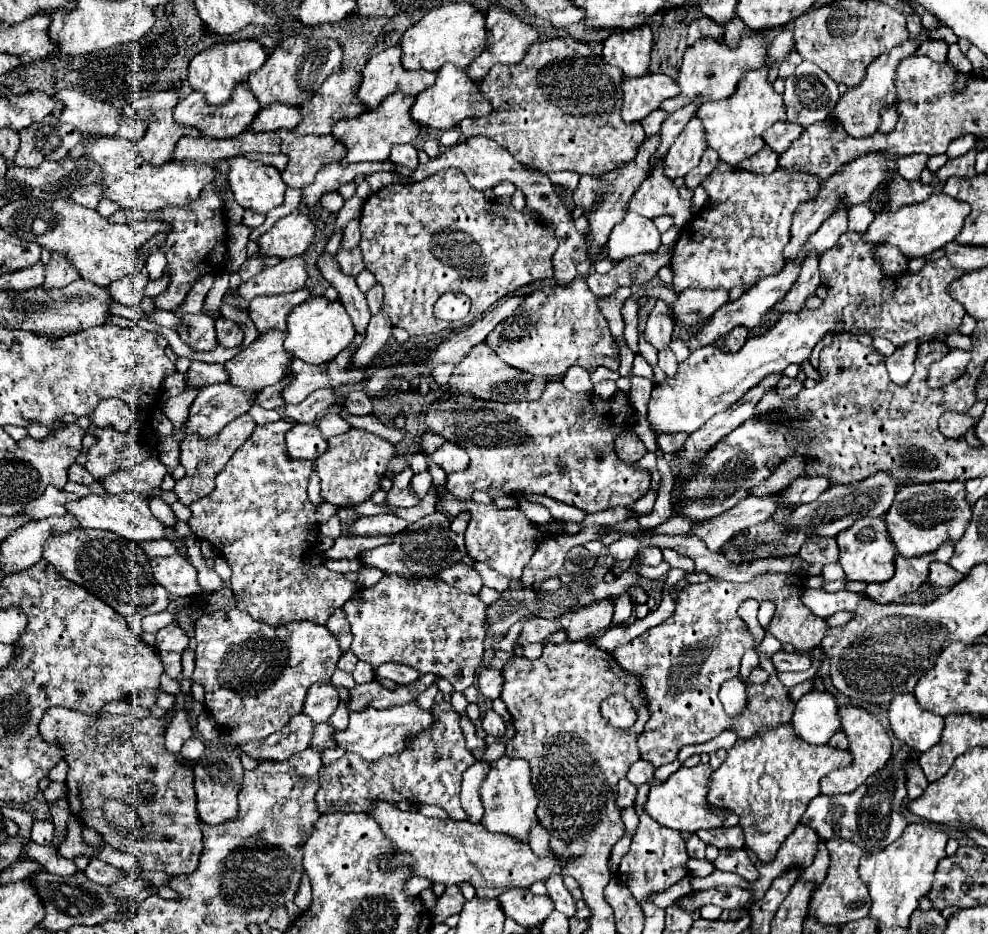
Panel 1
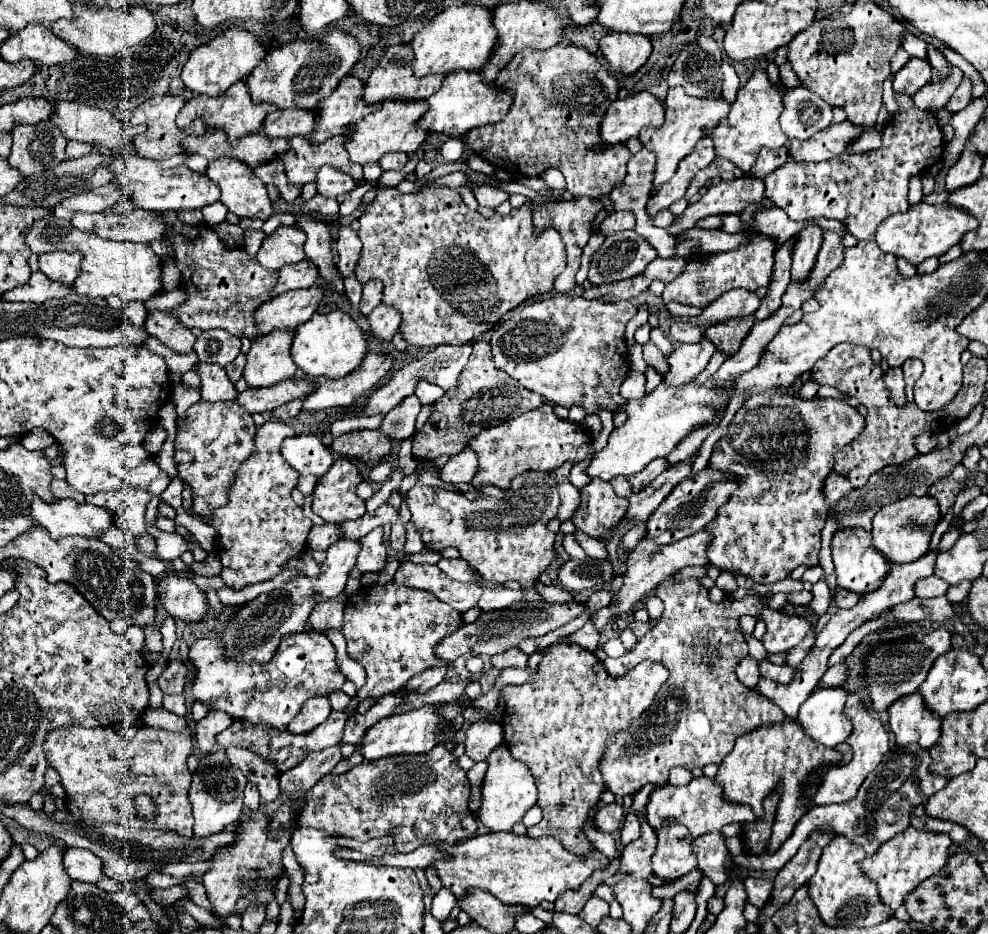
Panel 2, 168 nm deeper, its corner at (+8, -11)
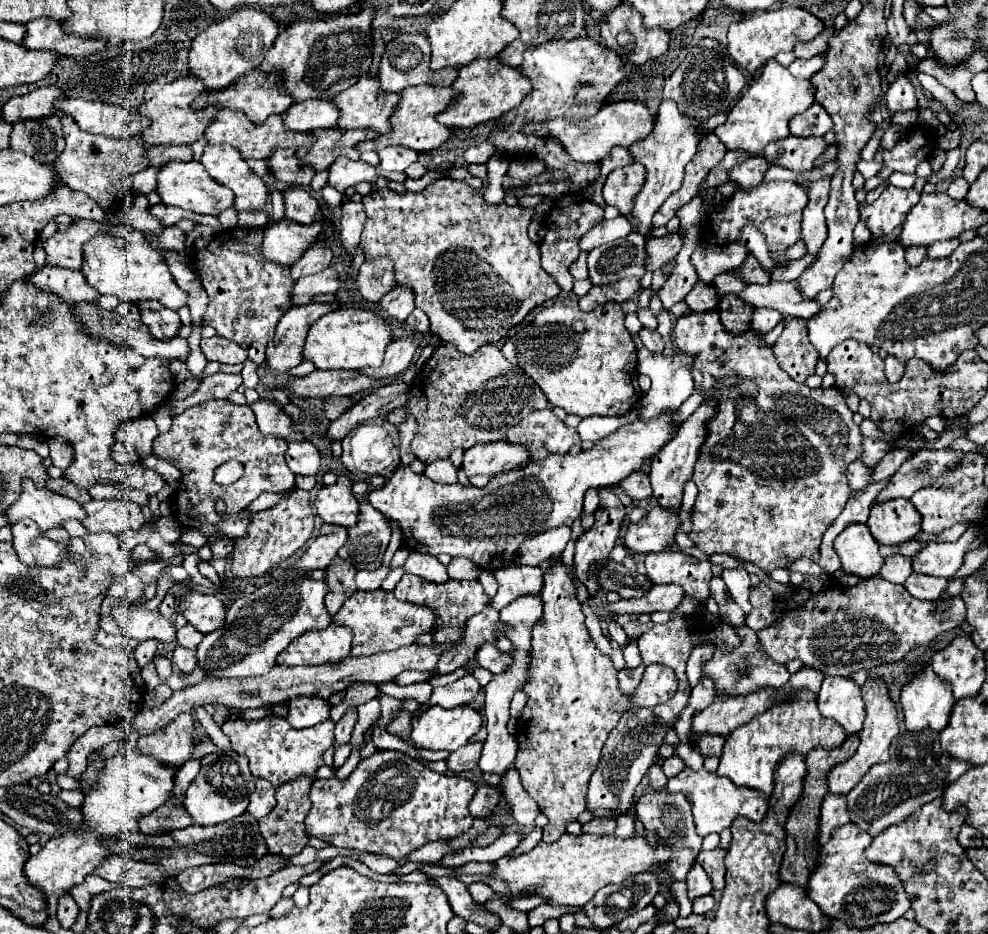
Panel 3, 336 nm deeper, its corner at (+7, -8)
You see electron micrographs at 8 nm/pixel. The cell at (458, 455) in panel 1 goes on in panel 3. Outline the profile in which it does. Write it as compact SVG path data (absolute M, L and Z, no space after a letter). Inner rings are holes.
M490 442L490 444L472 446L470 450L466 450L462 468L466 476L486 474L492 478L500 472L510 472L524 466L528 458L530 458L530 452L520 444Z

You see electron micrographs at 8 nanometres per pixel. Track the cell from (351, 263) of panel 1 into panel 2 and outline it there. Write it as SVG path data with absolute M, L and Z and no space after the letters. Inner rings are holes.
M343 227L339 231L337 237L337 253L339 253L339 261L337 261L337 269L343 277L351 277L355 271L355 265L359 261L359 253L361 253L361 241L357 237L355 231L351 231L349 227Z

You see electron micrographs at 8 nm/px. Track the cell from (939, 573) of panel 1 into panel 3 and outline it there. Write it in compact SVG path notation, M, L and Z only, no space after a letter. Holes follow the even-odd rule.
M910 574L904 582L904 588L908 594L912 594L918 600L936 600L946 590L948 580L946 578L930 578L926 574Z

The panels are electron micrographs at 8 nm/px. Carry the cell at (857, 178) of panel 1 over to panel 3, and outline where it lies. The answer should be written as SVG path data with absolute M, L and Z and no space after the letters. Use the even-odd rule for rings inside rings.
M756 308L754 314L752 314L752 322L750 322L750 328L760 332L760 334L766 334L770 332L778 322L780 322L782 314L778 314L776 310L762 310L762 308Z

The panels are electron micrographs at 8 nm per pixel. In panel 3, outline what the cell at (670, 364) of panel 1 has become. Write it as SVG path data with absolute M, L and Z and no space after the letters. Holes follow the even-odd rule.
M642 328L640 332L638 332L638 336L640 336L640 340L644 342L644 346L650 350L650 352L662 352L664 350L664 340L662 340L662 336L656 332L656 330L648 330L648 328Z

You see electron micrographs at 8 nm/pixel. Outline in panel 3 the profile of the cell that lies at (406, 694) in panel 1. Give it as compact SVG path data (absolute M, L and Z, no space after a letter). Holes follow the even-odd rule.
M266 716L262 720L228 720L222 724L222 732L230 738L232 750L248 758L252 776L264 778L276 788L300 776L314 776L324 764L324 750L334 744L334 724L330 720L312 726L310 730L294 730L286 718L280 716Z

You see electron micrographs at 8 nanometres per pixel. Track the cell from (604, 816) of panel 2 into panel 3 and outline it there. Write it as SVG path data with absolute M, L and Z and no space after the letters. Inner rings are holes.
M592 818L590 822L582 824L584 834L614 834L616 818Z

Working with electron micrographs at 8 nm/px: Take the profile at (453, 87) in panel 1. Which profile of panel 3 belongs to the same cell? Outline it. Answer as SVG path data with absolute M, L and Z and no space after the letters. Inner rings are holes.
M480 58L472 64L464 66L458 74L458 80L452 84L456 90L460 90L460 96L442 112L438 114L438 122L450 126L450 128L474 128L482 122L496 120L504 112L516 108L526 94L532 92L530 80L512 66L502 64L498 58Z

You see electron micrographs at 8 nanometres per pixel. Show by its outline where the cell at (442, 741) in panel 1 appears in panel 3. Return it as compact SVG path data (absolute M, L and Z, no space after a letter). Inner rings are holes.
M378 750L372 756L360 760L358 768L346 780L314 780L310 790L312 808L306 816L306 832L310 836L330 836L320 838L336 848L354 848L368 854L382 854L390 856L398 864L406 862L406 856L426 842L434 840L448 840L460 836L470 830L472 818L468 812L470 798L474 796L476 786L460 776L444 776L432 772L424 764L412 760L410 756L394 750Z

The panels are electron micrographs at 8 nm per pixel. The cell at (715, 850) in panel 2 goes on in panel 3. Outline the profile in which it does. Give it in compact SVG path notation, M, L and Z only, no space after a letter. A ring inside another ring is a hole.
M714 848L714 850L708 850L708 852L700 852L698 858L696 858L704 866L704 870L708 872L708 876L712 878L714 890L722 890L724 888L724 874L726 874L724 856L726 856L724 850Z

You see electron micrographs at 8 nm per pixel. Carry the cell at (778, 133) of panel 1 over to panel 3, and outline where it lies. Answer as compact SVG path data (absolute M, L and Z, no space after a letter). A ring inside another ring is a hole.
M752 156L746 162L734 166L728 172L728 182L734 182L738 188L754 188L764 180L766 162L762 162L762 156Z

